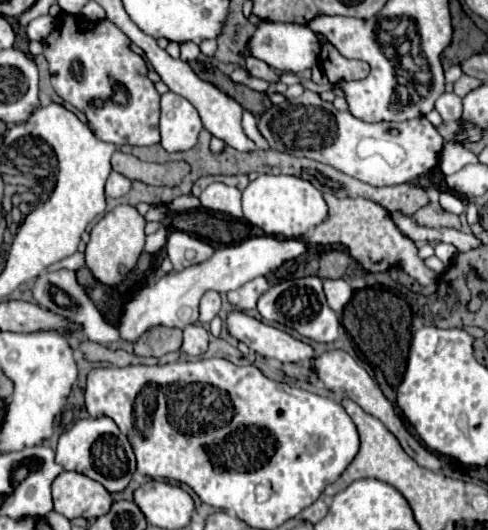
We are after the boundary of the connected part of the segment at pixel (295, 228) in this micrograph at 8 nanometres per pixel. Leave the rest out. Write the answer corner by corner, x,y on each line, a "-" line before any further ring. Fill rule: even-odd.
259,175
243,191
243,217
261,227
267,235
283,235
287,239
303,237
327,217
327,203
309,181
295,175

